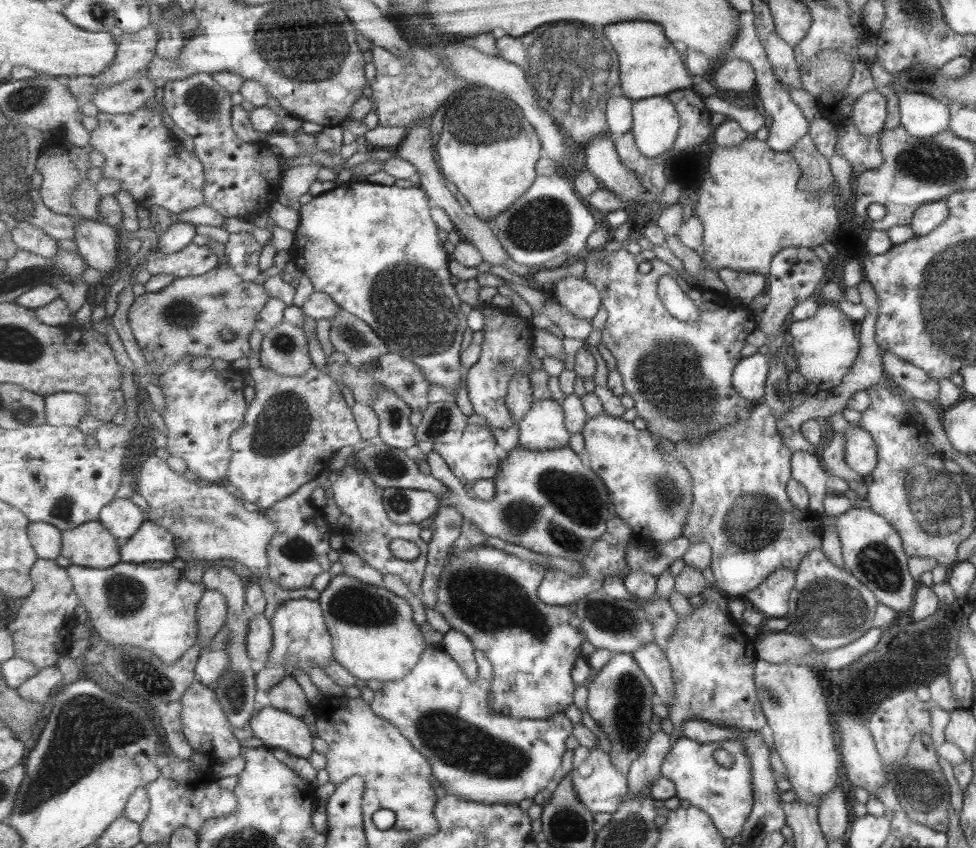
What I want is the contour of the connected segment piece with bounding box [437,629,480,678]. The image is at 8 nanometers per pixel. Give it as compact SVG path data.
M452 629L447 633L446 639L437 646L446 649L454 659L459 661L464 666L464 670L468 672L468 676L471 678L480 676L476 644L468 634Z

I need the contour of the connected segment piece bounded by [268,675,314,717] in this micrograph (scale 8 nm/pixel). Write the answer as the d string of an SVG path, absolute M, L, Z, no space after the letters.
M290 675L290 677L286 677L276 688L272 689L272 691L268 692L272 704L279 708L282 711L291 712L296 716L303 717L306 712L308 712L309 708L314 708L310 705L310 700L308 700L308 696L306 696L306 692L304 692L304 688L302 688L302 684L296 680L294 675Z

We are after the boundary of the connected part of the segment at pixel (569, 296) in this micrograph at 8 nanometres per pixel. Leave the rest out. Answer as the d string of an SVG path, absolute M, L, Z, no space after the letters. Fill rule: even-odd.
M566 277L557 282L556 296L563 308L580 318L592 320L600 306L602 294L586 277Z

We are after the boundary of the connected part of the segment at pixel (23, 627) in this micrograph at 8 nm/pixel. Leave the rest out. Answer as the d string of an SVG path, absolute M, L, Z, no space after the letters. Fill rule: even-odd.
M41 559L34 568L33 577L36 589L22 604L16 620L9 624L9 630L16 640L16 657L32 660L38 672L42 672L58 664L60 658L70 656L75 641L74 627L80 623L76 617L76 610L83 602L70 572L67 568L62 568L58 562Z

